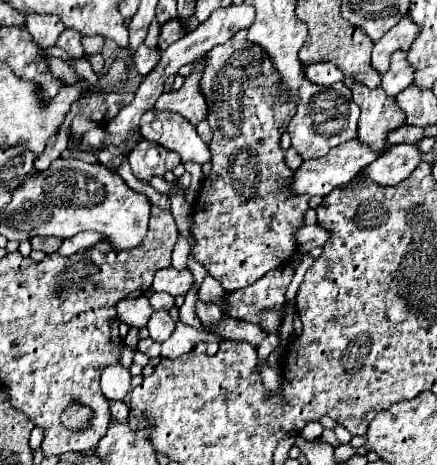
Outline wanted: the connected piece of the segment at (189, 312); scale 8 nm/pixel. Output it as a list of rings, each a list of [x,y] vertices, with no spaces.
[[[193,284],[192,288],[189,290],[188,294],[185,296],[185,301],[179,309],[180,321],[196,328],[200,331],[205,331],[202,328],[202,324],[195,314],[195,305],[197,301],[197,285]]]

